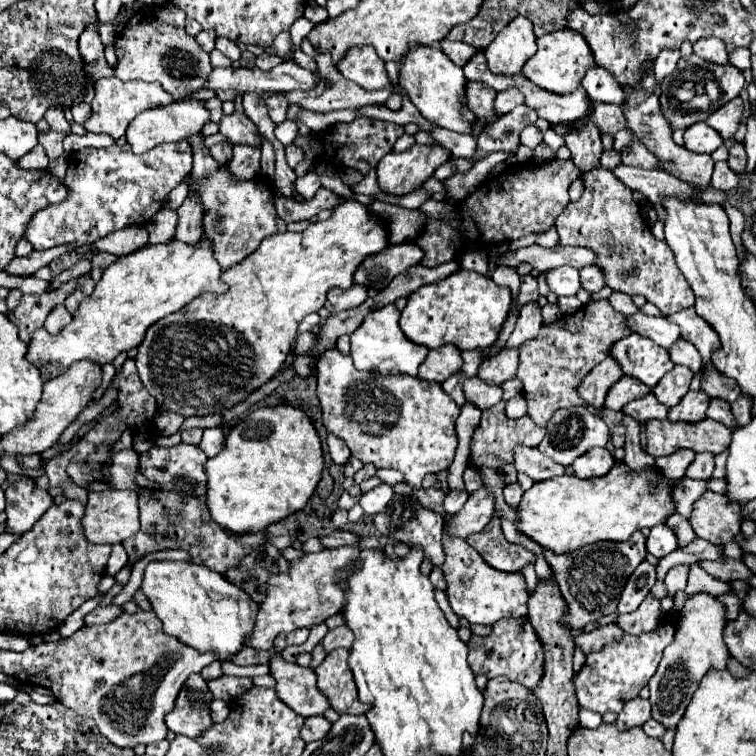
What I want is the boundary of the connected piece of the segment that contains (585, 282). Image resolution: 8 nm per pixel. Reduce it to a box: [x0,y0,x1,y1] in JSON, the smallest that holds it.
[580,266,604,294]

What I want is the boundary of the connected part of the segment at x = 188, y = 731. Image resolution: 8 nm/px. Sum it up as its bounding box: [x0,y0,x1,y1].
[164,674,212,738]

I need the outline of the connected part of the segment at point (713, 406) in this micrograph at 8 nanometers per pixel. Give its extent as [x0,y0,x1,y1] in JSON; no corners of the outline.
[706,398,734,430]

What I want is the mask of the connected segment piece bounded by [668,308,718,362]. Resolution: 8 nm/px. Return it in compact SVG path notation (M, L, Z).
M694 308L680 310L672 316L668 316L668 320L678 324L682 338L686 338L688 342L692 342L696 346L696 350L700 352L704 362L710 362L710 350L718 348L718 334L714 334L714 330L710 330L710 326L706 326L706 322L702 322L702 318L698 318L696 310Z

